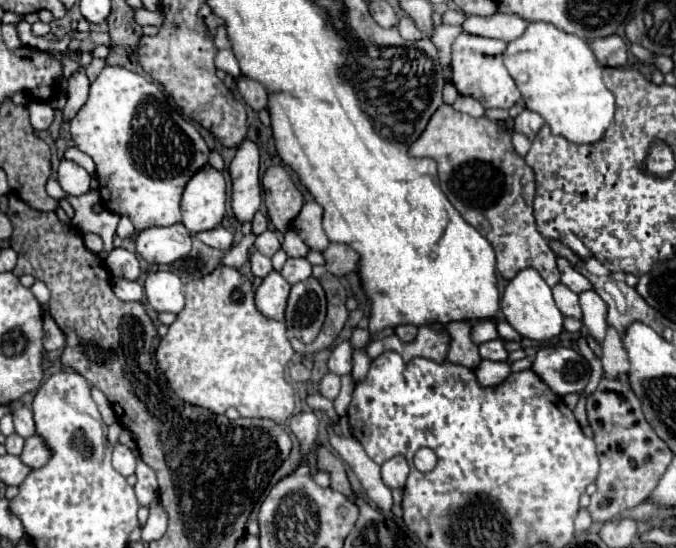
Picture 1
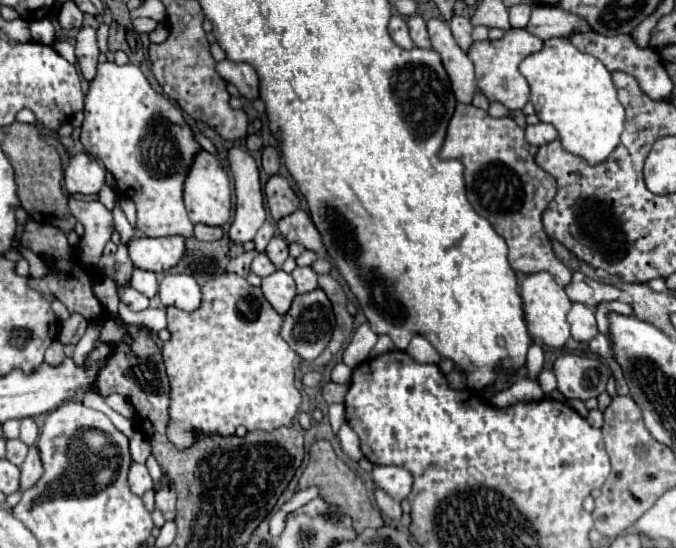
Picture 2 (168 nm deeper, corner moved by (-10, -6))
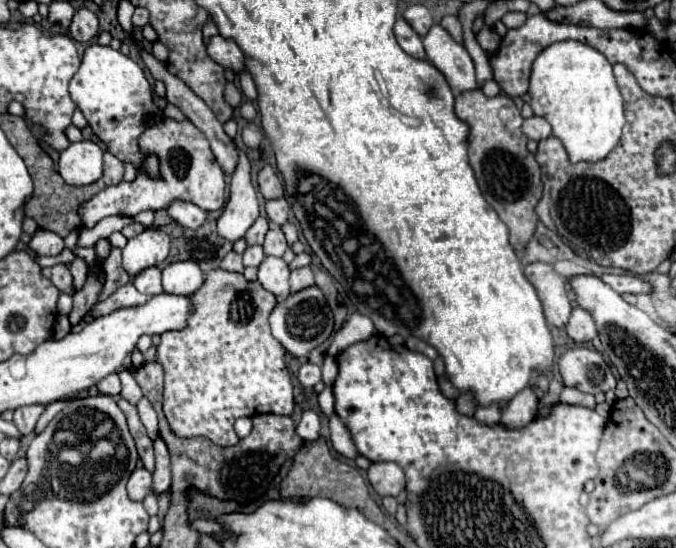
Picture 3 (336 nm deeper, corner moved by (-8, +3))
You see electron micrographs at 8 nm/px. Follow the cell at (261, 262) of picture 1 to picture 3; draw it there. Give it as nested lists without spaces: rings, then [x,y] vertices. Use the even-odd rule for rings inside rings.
[[[251,245],[251,247],[247,247],[247,251],[243,253],[243,265],[245,265],[245,267],[249,267],[249,265],[257,267],[263,259],[265,259],[265,253],[263,253],[261,245]]]

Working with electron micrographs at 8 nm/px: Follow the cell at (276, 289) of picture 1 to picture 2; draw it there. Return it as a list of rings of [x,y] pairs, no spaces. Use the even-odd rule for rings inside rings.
[[[275,270],[275,274],[269,274],[261,280],[261,290],[263,290],[263,296],[269,300],[269,304],[283,316],[293,298],[297,296],[295,292],[295,282],[291,278],[291,274],[283,272],[283,270]]]

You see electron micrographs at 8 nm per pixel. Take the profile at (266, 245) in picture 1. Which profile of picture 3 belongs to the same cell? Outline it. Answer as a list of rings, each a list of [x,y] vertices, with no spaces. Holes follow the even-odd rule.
[[[271,227],[265,235],[265,243],[263,243],[263,249],[267,255],[275,255],[275,257],[281,257],[287,249],[287,243],[285,243],[285,235],[279,227]]]

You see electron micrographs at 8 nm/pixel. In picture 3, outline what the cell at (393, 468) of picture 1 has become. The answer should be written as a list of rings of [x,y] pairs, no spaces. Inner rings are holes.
[[[371,463],[367,477],[381,497],[397,497],[405,489],[405,473],[397,463]]]

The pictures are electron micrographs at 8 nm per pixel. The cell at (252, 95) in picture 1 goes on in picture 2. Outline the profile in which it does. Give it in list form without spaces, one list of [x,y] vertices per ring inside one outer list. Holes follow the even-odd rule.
[[[221,60],[217,62],[217,72],[225,82],[237,86],[241,96],[245,96],[247,100],[255,100],[259,96],[259,78],[249,64]]]

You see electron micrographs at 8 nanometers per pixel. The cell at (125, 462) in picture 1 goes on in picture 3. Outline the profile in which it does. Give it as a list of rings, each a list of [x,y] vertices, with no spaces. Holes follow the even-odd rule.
[[[137,467],[127,483],[127,493],[131,499],[141,501],[151,491],[151,473],[143,467]]]

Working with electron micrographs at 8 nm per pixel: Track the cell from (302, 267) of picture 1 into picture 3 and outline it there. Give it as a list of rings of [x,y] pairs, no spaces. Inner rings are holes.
[[[301,267],[301,269],[293,269],[291,271],[291,279],[289,279],[289,285],[291,285],[291,291],[301,291],[309,285],[313,285],[313,271],[311,267]]]

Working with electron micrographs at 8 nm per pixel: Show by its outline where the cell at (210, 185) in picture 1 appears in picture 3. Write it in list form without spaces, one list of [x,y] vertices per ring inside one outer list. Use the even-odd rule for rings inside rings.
[[[165,119],[161,125],[147,129],[141,135],[141,149],[145,153],[157,153],[161,161],[161,179],[149,179],[139,173],[133,183],[121,181],[117,187],[99,191],[89,201],[81,203],[79,217],[85,223],[85,229],[95,227],[103,217],[111,215],[137,215],[141,211],[165,209],[173,201],[189,201],[203,211],[219,211],[225,205],[225,173],[217,165],[209,141],[191,121],[173,121]]]

